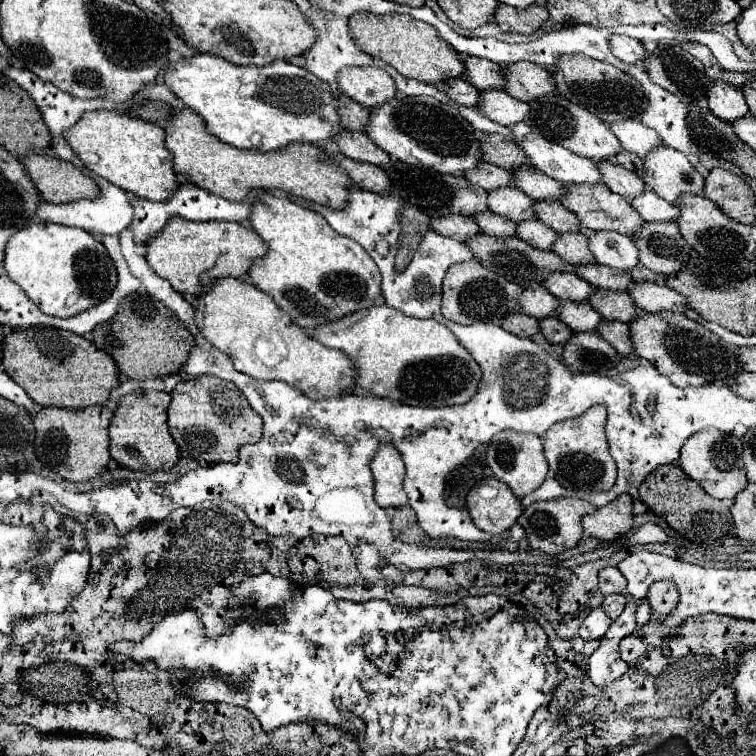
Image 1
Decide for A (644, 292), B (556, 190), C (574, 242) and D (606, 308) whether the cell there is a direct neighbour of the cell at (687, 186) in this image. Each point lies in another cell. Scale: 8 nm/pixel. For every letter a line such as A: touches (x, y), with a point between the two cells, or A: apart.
A: apart
B: apart
C: apart
D: apart

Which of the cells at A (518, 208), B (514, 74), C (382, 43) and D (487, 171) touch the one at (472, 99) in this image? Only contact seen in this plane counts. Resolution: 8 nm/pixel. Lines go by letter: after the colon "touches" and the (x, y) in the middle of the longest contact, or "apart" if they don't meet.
A: apart
B: apart
C: touches (453, 78)
D: apart

